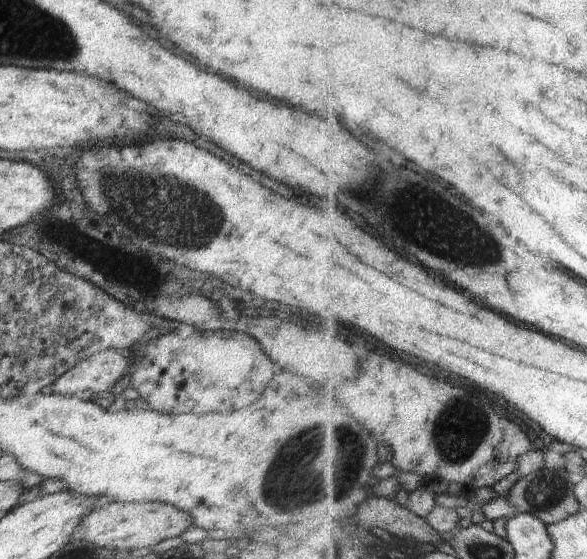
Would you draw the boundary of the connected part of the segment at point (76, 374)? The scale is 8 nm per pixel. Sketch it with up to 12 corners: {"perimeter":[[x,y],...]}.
{"perimeter":[[115,349],[78,362],[48,389],[105,392],[131,370]]}

